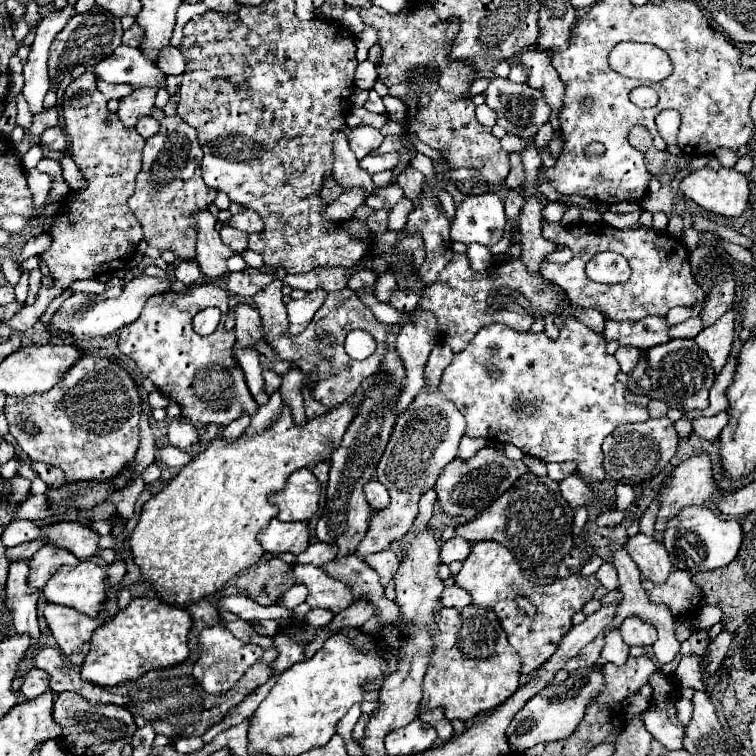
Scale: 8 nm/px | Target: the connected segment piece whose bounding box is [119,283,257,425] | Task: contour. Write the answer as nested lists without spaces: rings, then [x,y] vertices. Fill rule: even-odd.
[[[215,283],[189,285],[185,293],[159,293],[147,301],[143,313],[119,333],[119,351],[133,359],[141,373],[149,377],[155,387],[179,403],[183,417],[193,423],[217,423],[229,425],[243,413],[255,413],[257,403],[251,399],[251,393],[245,385],[243,371],[233,359],[235,333],[225,331],[219,323],[213,335],[201,337],[191,327],[191,317],[207,307],[219,307],[221,315],[227,315],[227,291]]]

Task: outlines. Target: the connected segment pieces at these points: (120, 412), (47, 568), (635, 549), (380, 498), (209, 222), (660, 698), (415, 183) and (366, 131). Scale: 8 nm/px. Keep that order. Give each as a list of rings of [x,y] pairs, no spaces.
[[[83,355],[47,393],[23,395],[19,399],[7,397],[3,411],[7,415],[9,433],[15,437],[21,451],[31,461],[59,467],[67,481],[107,481],[133,461],[139,447],[141,399],[135,383],[127,371],[101,357]]]
[[[43,545],[33,557],[31,557],[31,573],[29,573],[29,587],[31,589],[43,589],[47,579],[57,571],[61,565],[79,565],[81,559],[77,559],[71,551],[61,549],[57,545]]]
[[[642,533],[627,537],[623,549],[627,549],[645,579],[651,579],[653,583],[663,583],[671,573],[673,565],[667,555],[667,549],[663,547],[663,543],[655,541],[652,537]]]
[[[369,481],[363,487],[363,491],[365,491],[365,497],[367,497],[367,501],[369,501],[369,505],[373,509],[381,511],[381,509],[385,509],[389,505],[389,493],[387,493],[385,485],[381,485],[379,481]]]
[[[199,209],[191,215],[191,221],[197,231],[197,255],[195,261],[199,263],[201,271],[217,279],[227,273],[225,261],[233,255],[233,251],[219,239],[219,231],[215,229],[215,217],[209,209]]]
[[[655,671],[651,675],[653,701],[645,711],[645,727],[647,731],[667,749],[683,749],[683,727],[677,723],[677,681]]]
[[[407,165],[399,175],[397,175],[397,183],[399,183],[399,187],[405,191],[405,195],[415,203],[417,201],[417,197],[421,195],[421,185],[423,185],[423,181],[425,181],[425,177],[423,177],[423,173],[419,173],[415,167],[411,167],[411,165]]]
[[[359,125],[355,129],[349,129],[347,137],[349,137],[349,147],[357,159],[363,159],[369,151],[377,149],[383,141],[383,135],[379,133],[379,129],[371,129],[367,125]]]

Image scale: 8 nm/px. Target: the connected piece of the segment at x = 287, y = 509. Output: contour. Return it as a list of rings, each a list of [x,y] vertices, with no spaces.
[[[299,469],[295,471],[285,489],[279,491],[275,497],[271,497],[273,503],[279,507],[279,521],[309,521],[319,503],[321,485],[317,477],[311,473],[311,469]]]

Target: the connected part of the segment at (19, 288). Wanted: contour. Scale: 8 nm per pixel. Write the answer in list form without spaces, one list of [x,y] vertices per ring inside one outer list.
[[[23,271],[21,281],[15,285],[15,295],[17,295],[19,303],[25,303],[25,299],[27,299],[27,285],[29,285],[29,271]]]

